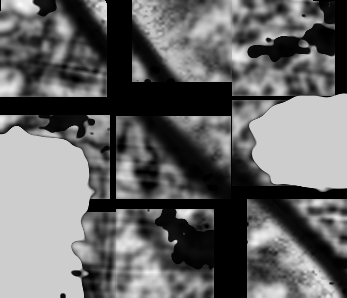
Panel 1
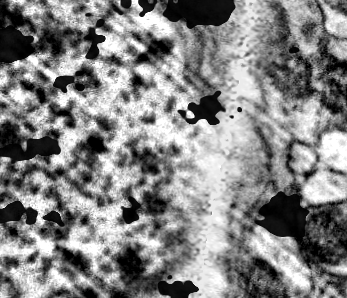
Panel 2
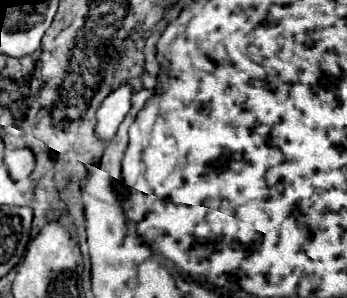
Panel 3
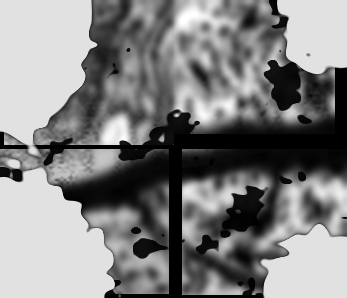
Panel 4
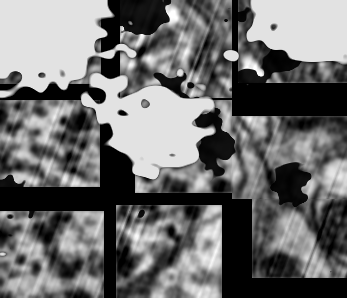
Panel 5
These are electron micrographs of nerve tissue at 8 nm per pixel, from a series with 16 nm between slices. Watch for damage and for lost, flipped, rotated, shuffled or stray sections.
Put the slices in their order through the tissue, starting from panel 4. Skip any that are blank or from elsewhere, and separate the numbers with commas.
4, 3, 1, 5, 2

